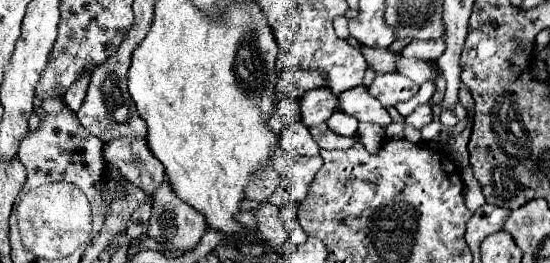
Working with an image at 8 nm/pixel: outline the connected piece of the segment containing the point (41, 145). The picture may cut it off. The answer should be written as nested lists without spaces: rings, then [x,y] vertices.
[[[65,108],[57,116],[49,116],[49,114],[41,116],[39,128],[31,130],[21,140],[17,156],[27,170],[27,182],[21,190],[21,196],[49,182],[71,182],[85,192],[89,208],[91,208],[90,242],[101,230],[105,220],[105,204],[101,200],[101,176],[107,166],[103,158],[103,142],[97,136],[93,136],[87,128],[81,128],[81,122],[73,116],[73,112]]]

